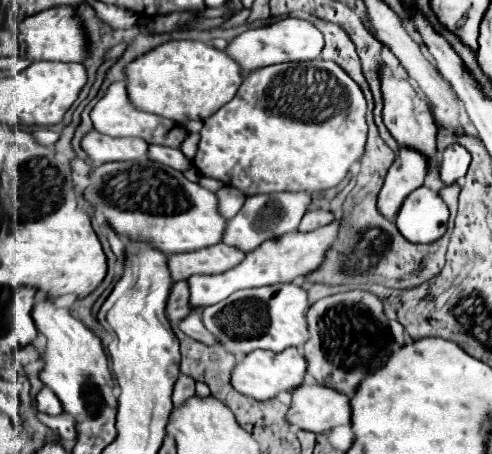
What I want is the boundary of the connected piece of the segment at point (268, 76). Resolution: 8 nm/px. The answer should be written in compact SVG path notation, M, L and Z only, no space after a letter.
M312 60L312 62L284 62L284 64L276 64L276 66L266 66L260 68L252 74L248 74L248 78L244 78L244 82L240 84L234 100L230 100L228 104L224 104L216 114L212 114L210 118L204 120L204 128L200 132L200 144L198 144L198 152L192 160L194 168L202 174L202 176L210 176L216 180L222 180L224 184L230 184L238 190L242 190L246 196L252 194L270 194L270 192L316 192L316 190L328 190L338 186L344 176L348 174L348 168L354 160L358 160L364 152L364 144L366 144L366 98L360 90L360 86L338 66L326 60Z

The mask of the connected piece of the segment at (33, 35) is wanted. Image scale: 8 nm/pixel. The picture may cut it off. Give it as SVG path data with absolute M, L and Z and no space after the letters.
M54 6L38 14L26 16L18 24L18 40L22 58L28 60L60 60L60 62L82 62L86 56L86 38L80 28L80 18L70 6Z

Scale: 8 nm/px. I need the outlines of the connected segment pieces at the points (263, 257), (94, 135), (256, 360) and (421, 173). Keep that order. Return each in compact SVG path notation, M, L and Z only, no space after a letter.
M332 222L332 224L324 226L324 228L318 228L318 230L308 232L308 234L290 232L290 234L280 236L278 240L266 240L256 250L248 252L240 266L230 268L228 272L190 276L188 282L190 282L192 312L202 312L206 306L212 306L212 304L228 298L236 290L292 282L296 276L304 276L306 272L316 270L322 264L322 258L324 258L326 250L330 248L332 240L336 238L336 230L338 230L338 222Z
M90 130L82 138L80 146L94 164L136 160L138 156L144 156L146 148L148 148L148 144L140 138L112 138L112 136L104 136L96 130Z
M296 346L286 348L284 352L272 352L272 350L254 350L240 360L234 370L230 384L236 386L236 392L256 398L256 400L270 400L282 390L294 390L296 386L302 384L306 372L306 360L302 352Z
M400 148L400 154L390 166L384 186L378 194L378 208L382 216L392 220L398 214L406 196L424 184L426 174L428 174L426 158L416 150Z

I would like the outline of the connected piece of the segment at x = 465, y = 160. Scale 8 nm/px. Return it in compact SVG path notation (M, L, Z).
M452 144L444 150L440 162L440 178L444 184L454 184L462 178L470 164L470 152L462 144Z

